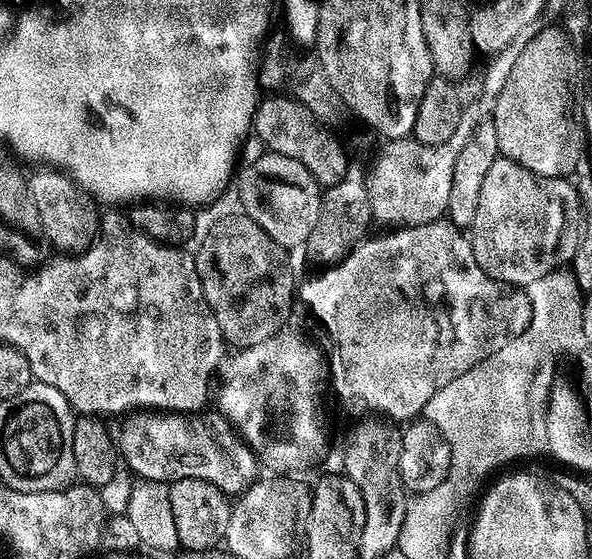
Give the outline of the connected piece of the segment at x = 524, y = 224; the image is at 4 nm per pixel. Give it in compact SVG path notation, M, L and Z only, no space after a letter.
M497 158L480 182L480 192L476 198L476 216L468 229L468 246L474 251L476 262L490 279L504 282L507 286L525 286L536 282L548 268L550 252L561 229L561 219L568 206L574 205L576 194L569 179L557 176L537 176L524 166L505 158Z

